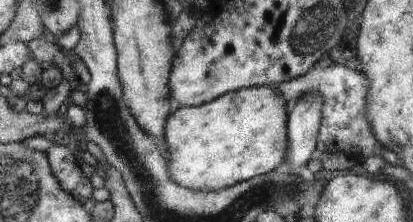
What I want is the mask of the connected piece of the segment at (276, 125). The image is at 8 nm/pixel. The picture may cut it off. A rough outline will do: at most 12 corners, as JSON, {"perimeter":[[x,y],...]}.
{"perimeter":[[276,87],[177,107],[170,178],[218,190],[276,170],[289,107]]}

